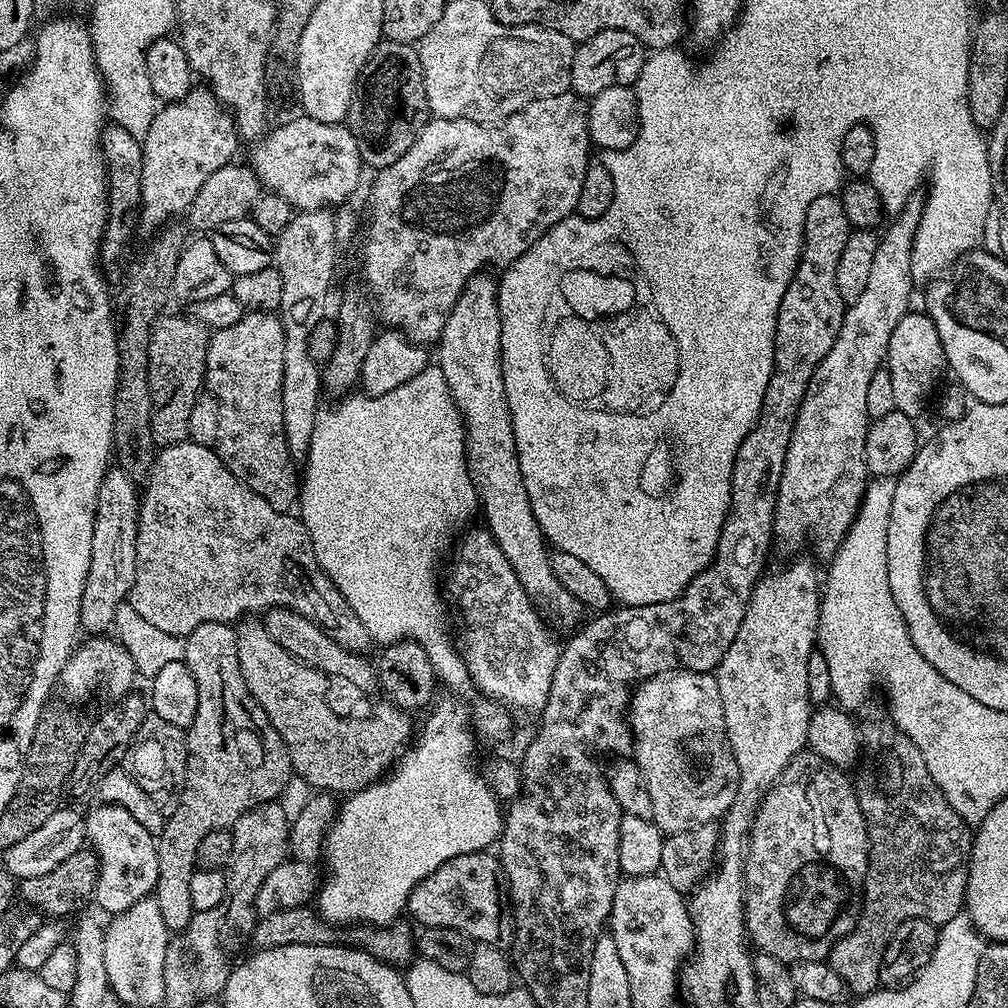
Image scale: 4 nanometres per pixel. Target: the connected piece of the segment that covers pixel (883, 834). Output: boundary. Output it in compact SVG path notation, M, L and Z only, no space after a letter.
M872 724L862 732L862 752L868 756L868 772L872 777L858 784L860 809L868 827L868 873L864 883L864 907L860 909L860 921L849 936L834 946L827 963L846 982L849 993L857 997L868 995L881 987L880 963L888 945L888 939L902 926L902 922L922 918L937 926L961 915L964 895L968 885L962 869L972 854L973 829L946 802L942 790L934 782L926 766L926 758L908 735L895 724Z

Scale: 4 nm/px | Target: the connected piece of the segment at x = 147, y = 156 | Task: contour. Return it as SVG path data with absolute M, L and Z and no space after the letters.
M196 86L181 100L165 103L157 111L142 143L144 157L139 227L155 233L188 212L206 178L233 163L235 156L232 155L242 140L236 130L236 119L220 99L207 87Z

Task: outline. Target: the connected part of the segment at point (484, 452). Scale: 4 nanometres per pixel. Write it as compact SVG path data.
M487 271L476 273L468 279L462 294L458 294L458 302L454 302L454 310L450 310L450 318L446 318L446 326L438 341L438 367L446 378L452 401L464 419L468 473L476 483L478 504L482 516L484 512L488 531L502 554L506 554L528 597L546 612L548 608L547 615L557 616L562 627L572 630L581 623L582 607L551 570L548 561L550 545L534 518L530 494L526 494L522 466L516 458L514 426L500 361L500 285L495 275L488 275L492 274Z

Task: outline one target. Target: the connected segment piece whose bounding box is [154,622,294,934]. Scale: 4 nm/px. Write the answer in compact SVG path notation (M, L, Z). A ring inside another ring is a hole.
M199 624L184 640L184 663L198 682L198 714L186 729L188 773L180 805L158 834L158 882L154 899L169 933L183 933L192 918L190 878L198 842L215 828L231 829L242 814L260 804L279 801L292 779L292 759L278 730L252 697L238 666L236 630L232 624Z

